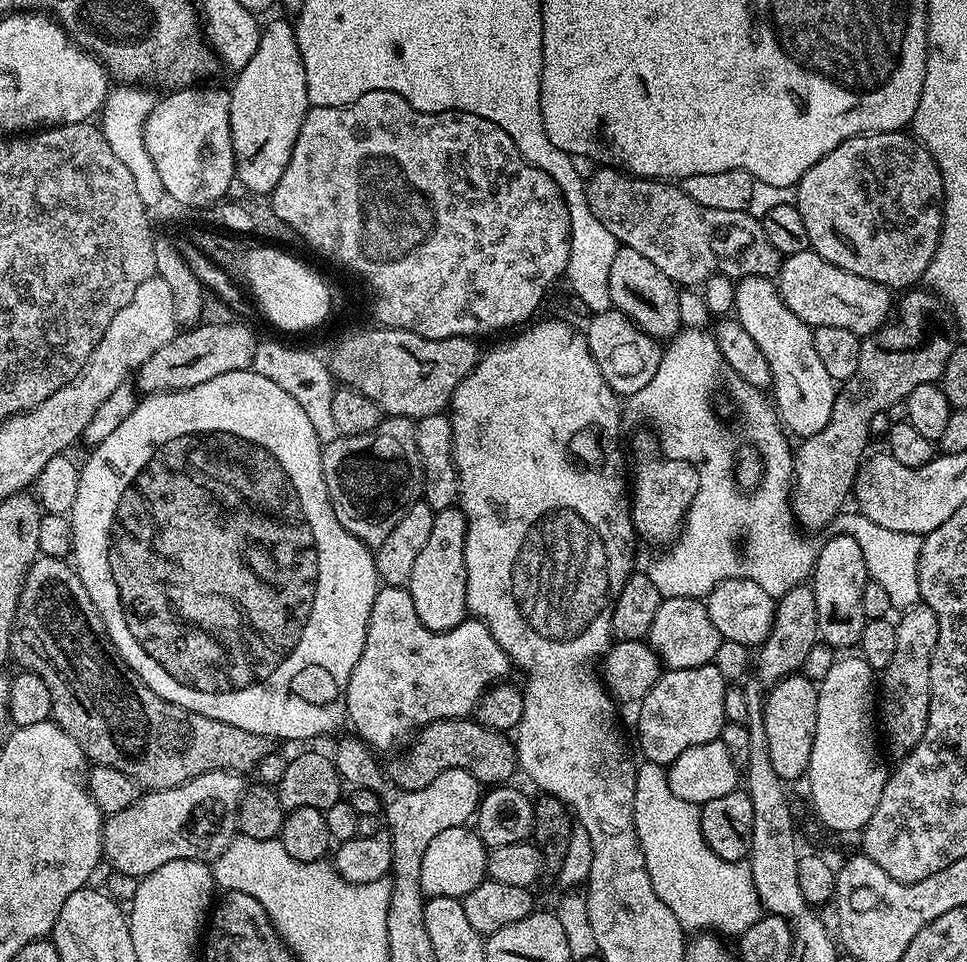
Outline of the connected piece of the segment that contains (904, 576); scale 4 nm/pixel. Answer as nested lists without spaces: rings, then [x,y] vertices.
[[[845,511],[834,520],[837,533],[852,536],[866,562],[866,570],[871,583],[882,586],[890,597],[893,609],[903,610],[921,603],[918,586],[918,562],[922,550],[922,539],[914,534],[906,534],[898,530],[886,530],[886,526],[878,526],[878,522],[870,522],[870,518]]]

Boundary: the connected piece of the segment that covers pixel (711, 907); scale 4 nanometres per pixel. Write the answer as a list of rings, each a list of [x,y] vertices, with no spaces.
[[[641,763],[636,770],[636,789],[634,790],[634,822],[638,842],[642,846],[644,865],[650,874],[650,882],[654,886],[654,894],[670,906],[674,918],[689,933],[696,934],[701,930],[711,930],[725,937],[739,937],[740,933],[750,930],[754,922],[762,915],[758,890],[754,890],[754,874],[752,865],[747,859],[723,860],[706,846],[706,838],[702,838],[700,810],[697,805],[678,798],[670,788],[665,765]]]

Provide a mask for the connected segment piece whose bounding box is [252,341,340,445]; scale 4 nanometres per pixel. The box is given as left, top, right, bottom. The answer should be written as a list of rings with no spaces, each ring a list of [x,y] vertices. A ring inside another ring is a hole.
[[[261,341],[257,343],[252,365],[254,372],[277,383],[302,406],[306,416],[314,425],[314,432],[318,435],[321,445],[329,444],[340,435],[335,425],[334,414],[331,413],[336,382],[329,365],[325,361],[323,363],[318,355],[304,348],[292,348],[280,342]]]

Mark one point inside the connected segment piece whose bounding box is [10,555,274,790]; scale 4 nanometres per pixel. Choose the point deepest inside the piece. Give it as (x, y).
(58, 634)

